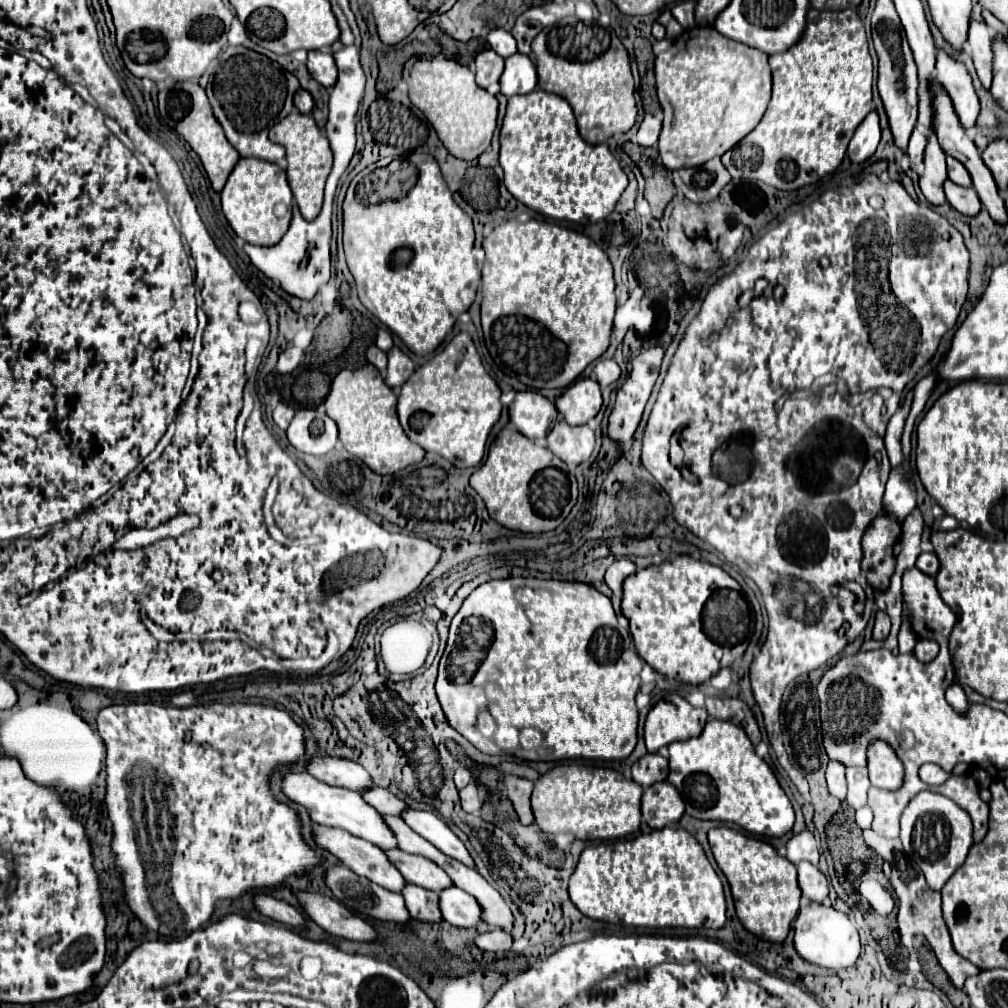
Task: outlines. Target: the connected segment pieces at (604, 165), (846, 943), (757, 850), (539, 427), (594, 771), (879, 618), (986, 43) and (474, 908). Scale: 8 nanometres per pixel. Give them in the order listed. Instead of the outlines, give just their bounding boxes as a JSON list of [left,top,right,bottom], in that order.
[[500,90,628,224],[794,902,860,968],[708,828,800,942],[508,390,558,440],[532,764,642,840],[874,610,890,640],[968,22,992,90],[438,886,480,928]]

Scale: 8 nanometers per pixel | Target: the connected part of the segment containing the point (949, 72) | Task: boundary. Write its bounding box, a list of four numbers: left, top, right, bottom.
[936,50,980,130]

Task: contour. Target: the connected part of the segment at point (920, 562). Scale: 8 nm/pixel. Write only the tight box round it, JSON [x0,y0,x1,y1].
[916,552,938,576]

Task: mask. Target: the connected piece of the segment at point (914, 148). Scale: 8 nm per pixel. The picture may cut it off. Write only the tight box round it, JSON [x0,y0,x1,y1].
[906,124,926,166]

